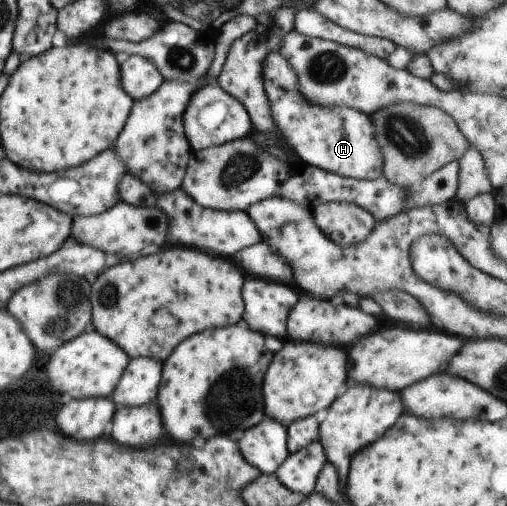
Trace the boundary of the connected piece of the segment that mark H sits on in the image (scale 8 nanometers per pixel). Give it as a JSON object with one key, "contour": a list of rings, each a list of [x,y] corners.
{"contour":[[[269,52],[267,60],[263,62],[263,82],[265,82],[265,92],[271,104],[271,116],[275,120],[275,126],[283,134],[283,138],[302,161],[310,166],[355,179],[374,180],[382,177],[383,154],[375,139],[372,119],[369,115],[349,108],[349,106],[319,106],[311,104],[301,92],[297,83],[299,76],[291,68],[289,62],[281,56],[279,52]]]}

